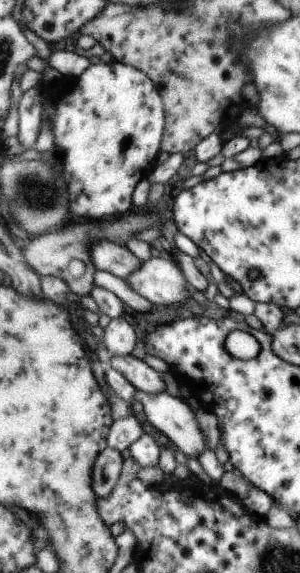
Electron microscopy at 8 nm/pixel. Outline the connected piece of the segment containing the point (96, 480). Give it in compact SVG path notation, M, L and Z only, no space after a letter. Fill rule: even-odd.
M107 446L95 458L91 468L91 487L97 498L106 498L117 483L123 461L119 453Z

